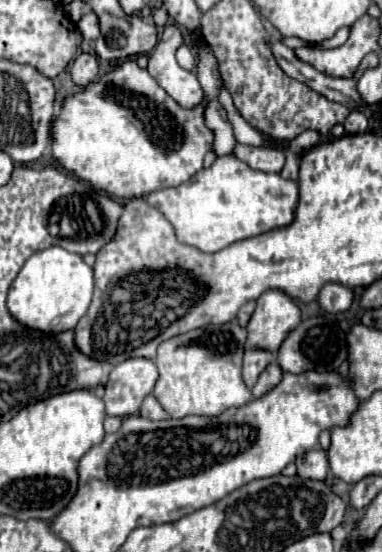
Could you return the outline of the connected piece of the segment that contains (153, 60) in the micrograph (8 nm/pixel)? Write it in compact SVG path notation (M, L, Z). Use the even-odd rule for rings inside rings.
M165 26L155 50L149 54L149 74L181 106L193 108L201 102L201 84L195 72L181 68L175 60L177 46L185 40L177 26Z

